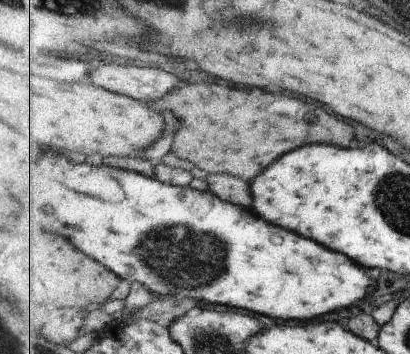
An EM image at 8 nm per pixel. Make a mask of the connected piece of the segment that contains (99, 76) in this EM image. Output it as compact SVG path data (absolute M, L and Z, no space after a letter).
M105 64L91 69L91 81L109 91L131 95L139 101L157 101L173 91L179 77L163 69L147 69L135 65Z

